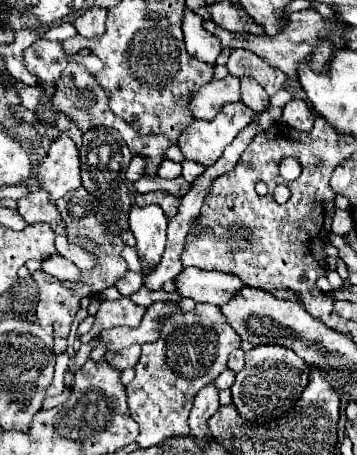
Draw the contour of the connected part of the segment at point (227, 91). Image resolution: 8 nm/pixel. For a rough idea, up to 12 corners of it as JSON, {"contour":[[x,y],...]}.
{"contour":[[239,79],[209,81],[191,95],[193,119],[213,119],[239,101]]}

